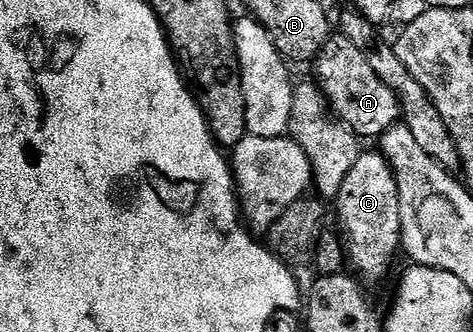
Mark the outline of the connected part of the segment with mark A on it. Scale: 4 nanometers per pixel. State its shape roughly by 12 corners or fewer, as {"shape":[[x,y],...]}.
{"shape":[[331,37],[316,82],[363,140],[402,119],[396,93],[352,41]]}

